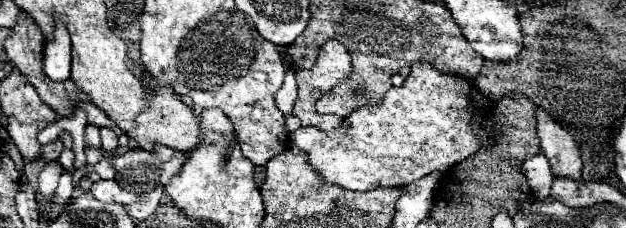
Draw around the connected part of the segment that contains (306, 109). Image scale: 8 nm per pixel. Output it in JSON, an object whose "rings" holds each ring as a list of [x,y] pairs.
{"rings":[[[328,40],[322,48],[320,48],[320,54],[318,54],[318,60],[314,64],[314,68],[310,70],[300,70],[296,74],[296,80],[298,80],[298,100],[296,100],[296,106],[294,106],[294,116],[300,118],[302,126],[314,126],[314,128],[320,128],[320,130],[336,130],[340,124],[342,124],[342,118],[340,116],[318,116],[314,112],[314,104],[316,100],[330,92],[338,82],[346,80],[348,76],[352,74],[352,64],[350,64],[350,54],[348,50],[336,42],[336,40]]]}

